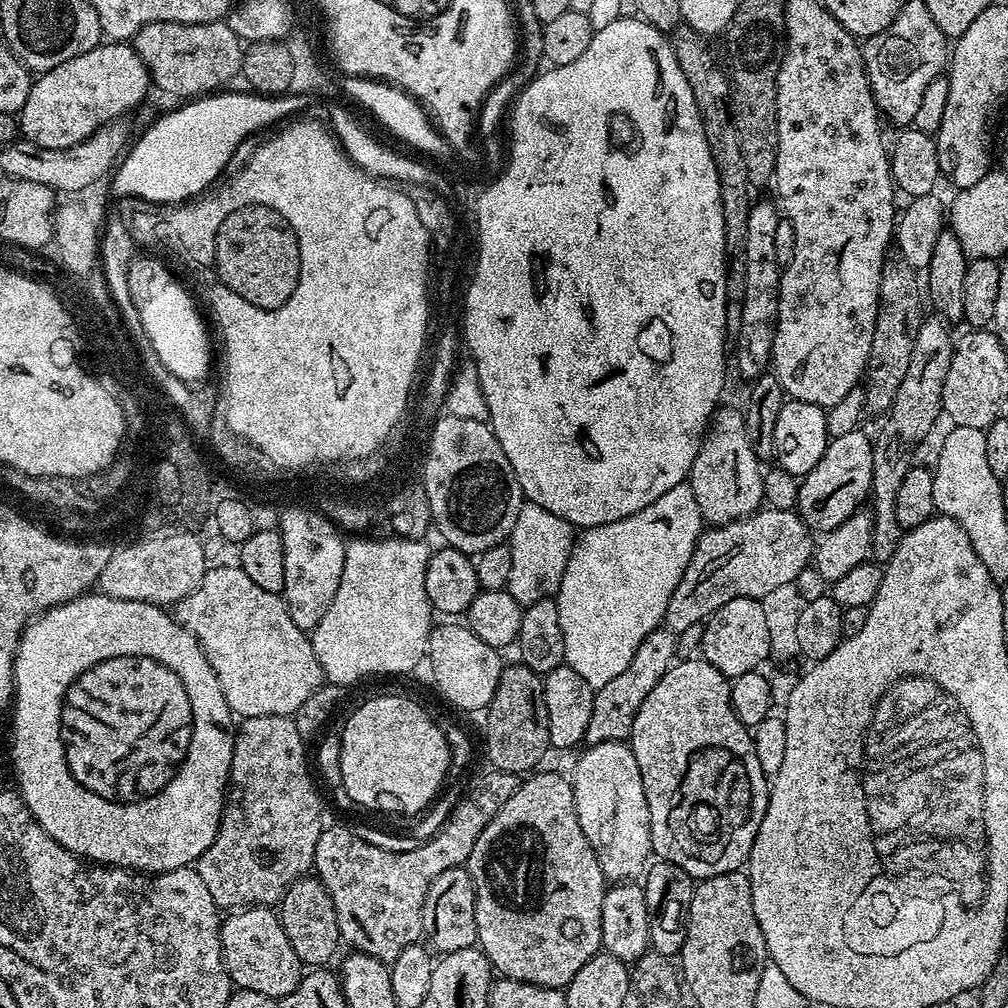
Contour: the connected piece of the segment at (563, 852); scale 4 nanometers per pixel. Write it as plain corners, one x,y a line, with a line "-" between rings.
539,772
517,783
512,797
504,803
502,810
498,810
498,814
488,823
486,830
478,834
478,842
474,842
474,850
470,854
466,867
472,876
476,891
476,909
474,910
474,918
478,922
476,944
480,951
486,954
493,969
506,980
525,980
527,984
563,990
574,978
574,974
578,974
578,970
582,970
582,966
586,966
586,962
590,962
590,958
594,958
596,953
601,951
602,898
606,891
606,881
595,850
590,846
590,842
586,842
586,834
582,834
571,779
567,775
559,776
556,772

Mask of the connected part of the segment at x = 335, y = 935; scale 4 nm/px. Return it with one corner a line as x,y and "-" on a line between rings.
315,875
301,876
290,885
278,905
278,915
286,930
286,938
290,938
290,946
294,946
294,954
298,954
301,965
327,965
324,963
335,954
336,947
341,947
338,914
334,910
334,902
324,883

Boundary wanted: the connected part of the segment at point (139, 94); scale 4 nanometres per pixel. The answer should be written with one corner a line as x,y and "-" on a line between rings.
101,42
94,50
62,62
50,70
39,73
33,79
30,94
18,113
18,132
23,139
47,148
69,148
86,138
90,138
99,128
124,118
131,108
136,108
144,100
150,89
148,68
128,42

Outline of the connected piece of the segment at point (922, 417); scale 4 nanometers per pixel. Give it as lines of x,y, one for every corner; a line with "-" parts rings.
925,319
920,325
906,378
902,378
902,386
898,386
898,394
886,413
888,421
881,426
880,433
875,433
872,445
874,470
870,502
876,506
872,520
872,556
880,562
887,562
900,545
902,529
895,514
898,486
902,486
902,478
906,478
906,474
914,467
912,455
931,434
936,419
942,416
942,390
950,369
954,336
948,333
950,328
945,321
931,319

